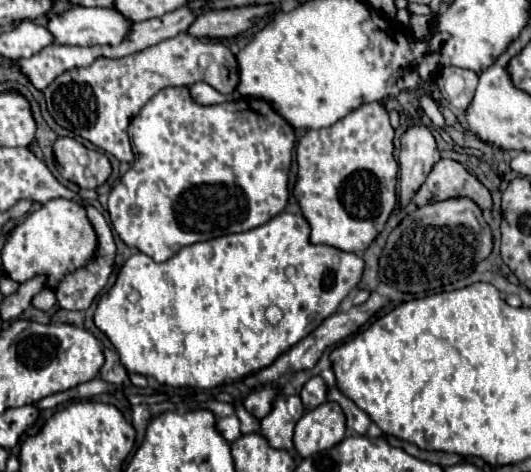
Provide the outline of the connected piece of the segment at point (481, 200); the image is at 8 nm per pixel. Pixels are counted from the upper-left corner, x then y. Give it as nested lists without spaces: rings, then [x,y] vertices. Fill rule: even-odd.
[[[441,158],[433,166],[425,184],[415,194],[413,202],[417,206],[425,206],[425,204],[449,200],[449,198],[469,198],[483,212],[491,212],[493,208],[489,190],[475,176],[471,176],[459,162]]]

